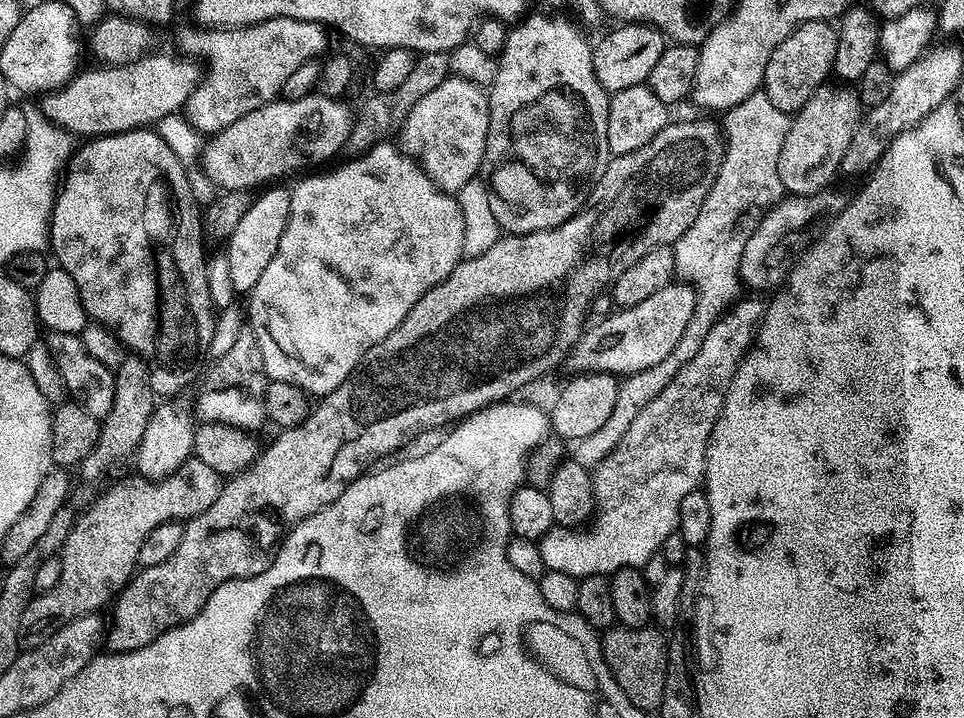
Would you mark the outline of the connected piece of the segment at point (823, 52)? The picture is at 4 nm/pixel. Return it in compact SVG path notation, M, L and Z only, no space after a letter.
M811 20L800 24L770 54L770 62L766 62L766 74L762 91L778 106L778 110L789 114L799 112L800 107L815 92L825 87L827 76L833 75L832 63L836 53L837 29L826 20Z

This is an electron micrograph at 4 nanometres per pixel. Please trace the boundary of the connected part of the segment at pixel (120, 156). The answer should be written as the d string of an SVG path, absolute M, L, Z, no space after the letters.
M136 128L133 132L117 132L115 136L98 136L73 151L58 184L56 200L52 204L52 218L48 221L48 239L50 252L55 263L78 286L78 294L82 298L82 306L95 323L109 328L117 336L129 353L135 354L145 361L149 370L150 386L160 398L172 398L180 392L196 376L200 363L205 363L206 353L210 346L210 334L216 321L212 301L208 298L208 260L204 256L204 232L200 229L200 212L196 209L196 196L192 193L192 184L184 173L185 161L179 160L166 146L159 131L148 128Z

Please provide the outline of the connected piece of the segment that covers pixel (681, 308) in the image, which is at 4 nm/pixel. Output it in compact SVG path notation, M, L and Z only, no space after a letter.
M673 282L662 286L658 294L650 294L638 306L620 308L613 316L600 320L581 335L570 353L570 364L576 370L610 372L620 378L658 366L678 346L686 326L694 314L698 292L691 283Z

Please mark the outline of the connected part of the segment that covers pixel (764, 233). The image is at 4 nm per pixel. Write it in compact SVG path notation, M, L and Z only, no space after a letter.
M832 190L823 192L815 192L812 196L793 196L781 199L779 204L773 206L763 218L760 219L760 225L754 230L754 234L750 234L750 238L746 242L746 246L742 250L742 258L740 259L740 283L745 289L751 290L756 294L764 294L767 288L775 289L777 286L783 285L788 279L790 271L789 265L772 264L772 252L776 252L780 248L780 239L788 236L793 232L794 235L808 236L813 235L812 227L816 224L820 212L824 212L827 208L836 210L841 207L842 200L832 193Z

